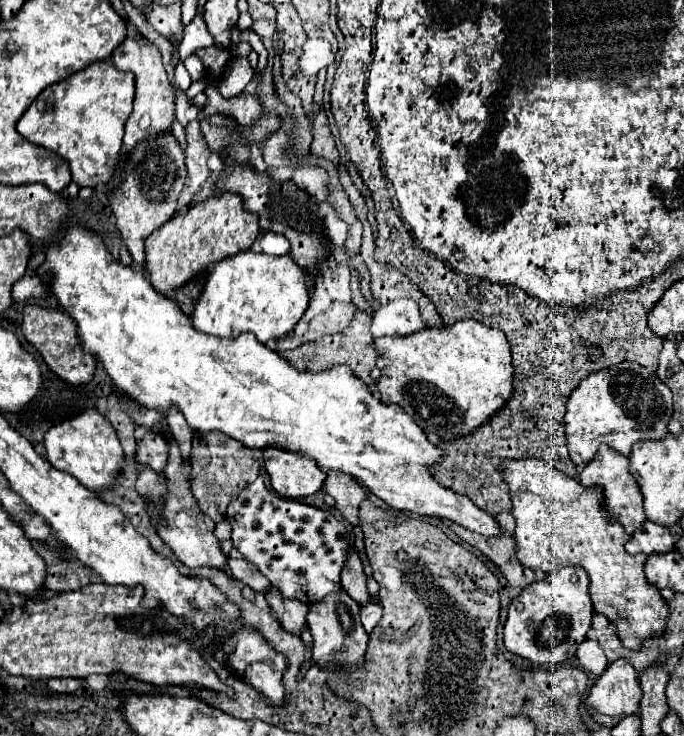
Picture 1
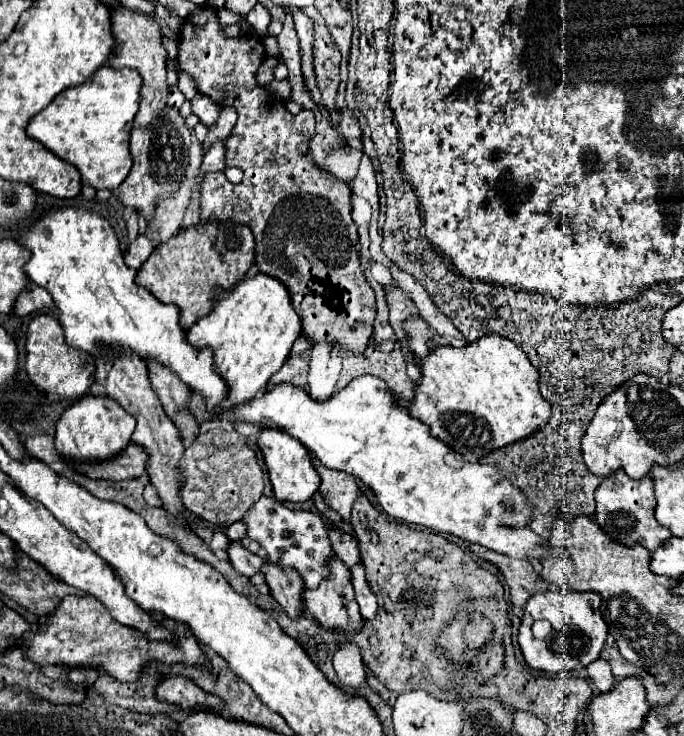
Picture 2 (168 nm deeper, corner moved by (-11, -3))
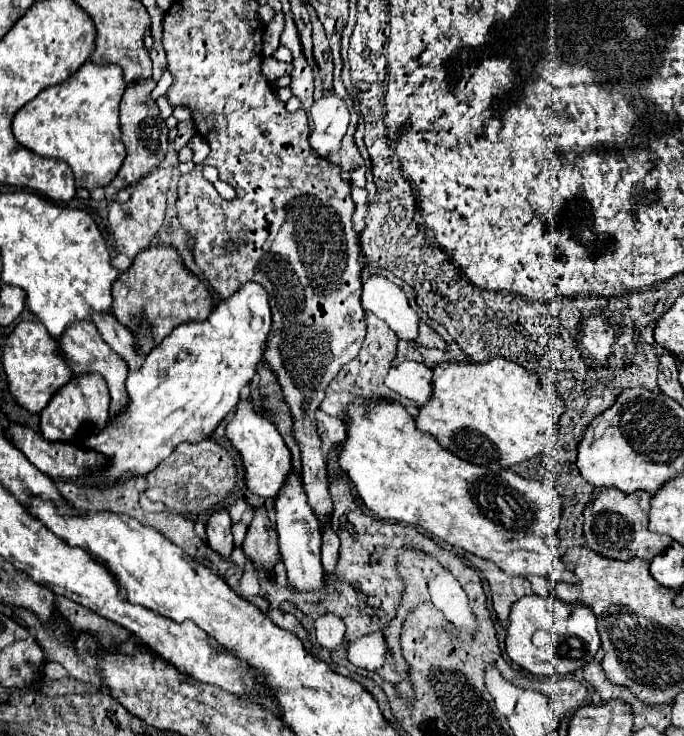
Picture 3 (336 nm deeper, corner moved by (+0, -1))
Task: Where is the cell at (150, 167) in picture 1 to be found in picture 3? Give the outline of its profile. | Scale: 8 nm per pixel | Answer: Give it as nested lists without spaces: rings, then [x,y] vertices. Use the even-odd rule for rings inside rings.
[[[154,80],[128,84],[124,98],[120,102],[120,130],[122,130],[122,142],[126,146],[126,158],[124,158],[116,178],[110,182],[116,190],[124,190],[124,188],[132,186],[134,182],[138,182],[140,178],[144,178],[144,174],[150,174],[160,164],[160,160],[164,160],[164,156],[168,152],[168,146],[170,146],[168,128],[160,116],[156,102],[150,96],[154,86],[156,86]]]

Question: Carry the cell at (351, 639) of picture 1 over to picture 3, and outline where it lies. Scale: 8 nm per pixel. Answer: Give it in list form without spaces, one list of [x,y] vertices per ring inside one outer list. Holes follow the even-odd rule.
[[[292,472],[288,478],[288,484],[280,490],[274,502],[276,508],[276,530],[280,540],[280,554],[288,570],[288,584],[296,592],[316,592],[326,586],[324,580],[324,566],[320,558],[322,550],[322,532],[318,526],[318,520],[312,512],[312,508],[306,502],[306,494],[302,488],[302,480]]]

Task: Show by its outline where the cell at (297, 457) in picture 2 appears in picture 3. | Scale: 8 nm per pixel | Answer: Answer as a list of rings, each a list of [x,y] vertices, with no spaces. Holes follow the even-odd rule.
[[[242,400],[238,404],[236,416],[228,424],[226,436],[234,444],[234,448],[242,454],[242,462],[244,462],[244,468],[246,468],[248,490],[258,494],[258,496],[262,496],[262,498],[276,498],[278,492],[282,490],[282,486],[286,484],[286,478],[292,472],[290,450],[286,448],[284,438],[280,436],[276,426],[272,422],[268,422],[266,418],[258,416],[252,410],[250,400]]]

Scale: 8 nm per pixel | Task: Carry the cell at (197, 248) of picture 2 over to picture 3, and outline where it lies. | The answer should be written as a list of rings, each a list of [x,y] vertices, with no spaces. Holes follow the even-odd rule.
[[[148,246],[144,248],[132,262],[132,266],[120,274],[120,278],[114,282],[112,288],[114,294],[114,316],[118,318],[120,324],[128,326],[128,320],[134,320],[142,316],[148,320],[152,326],[152,334],[140,334],[140,350],[148,354],[152,346],[160,344],[176,326],[190,322],[190,320],[204,320],[212,308],[212,292],[208,286],[194,276],[186,266],[180,254],[172,246]],[[174,256],[174,258],[172,258]],[[168,258],[168,260],[164,260]],[[152,336],[152,340],[150,340]]]

